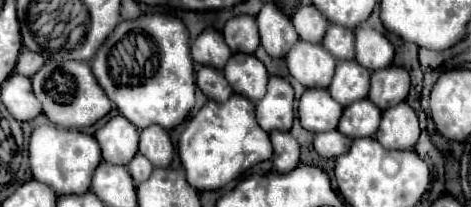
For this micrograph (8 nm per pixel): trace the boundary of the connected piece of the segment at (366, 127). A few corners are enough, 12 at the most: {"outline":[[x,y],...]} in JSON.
{"outline":[[371,100],[343,110],[339,132],[349,138],[373,136],[381,110]]}

